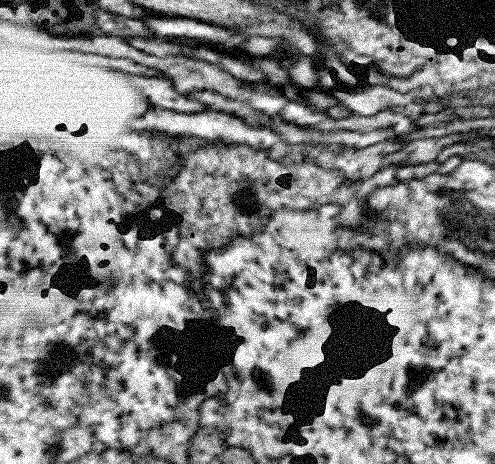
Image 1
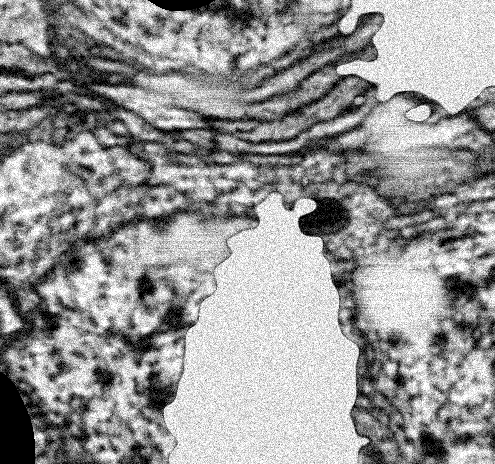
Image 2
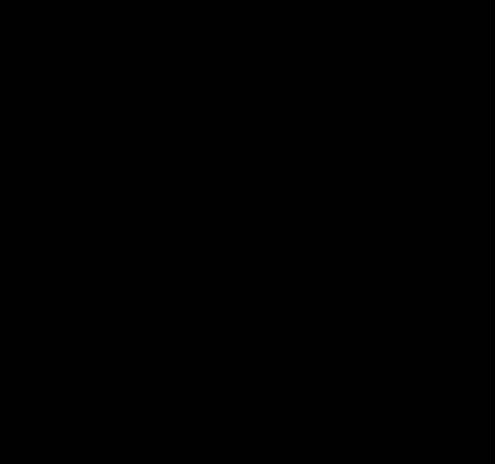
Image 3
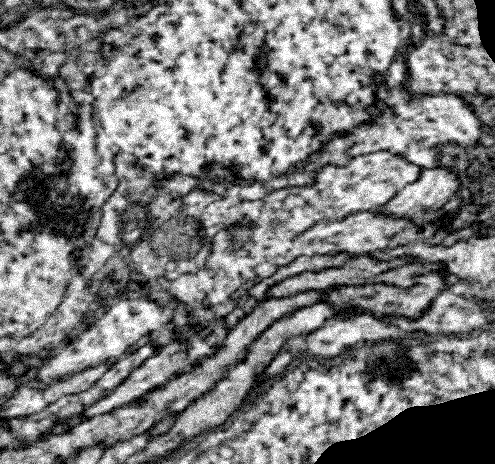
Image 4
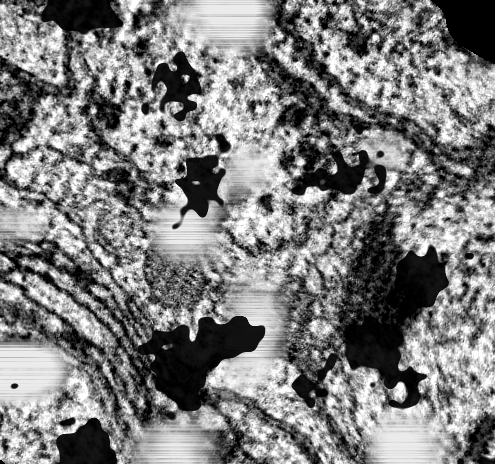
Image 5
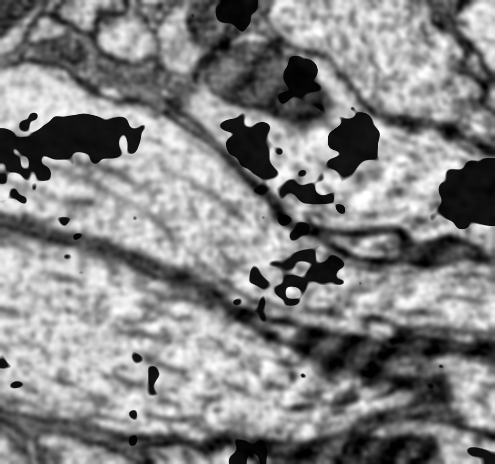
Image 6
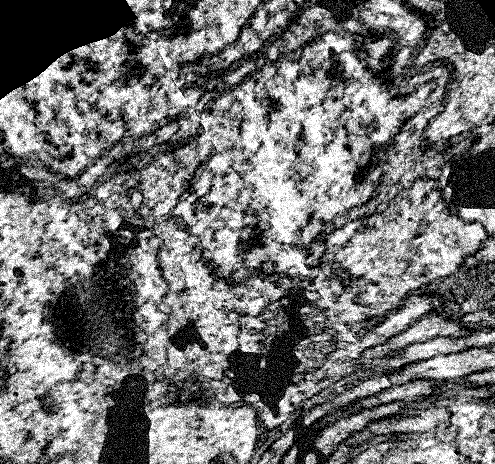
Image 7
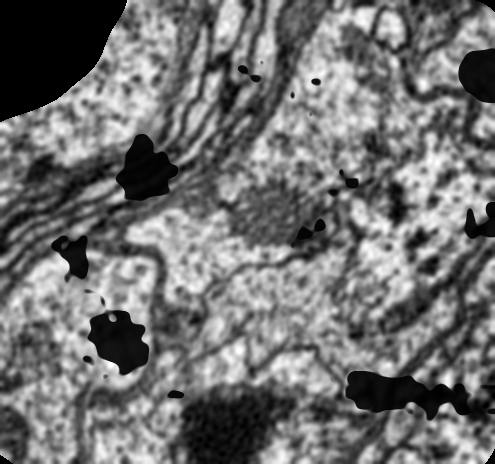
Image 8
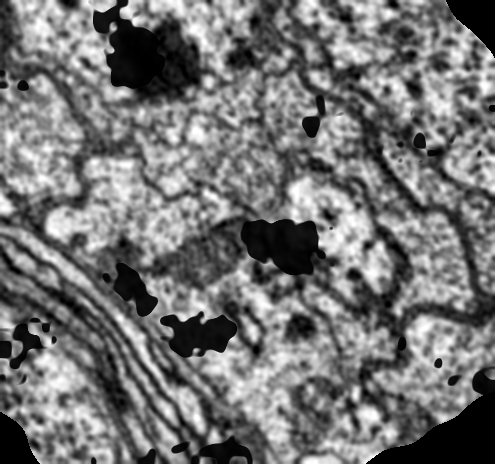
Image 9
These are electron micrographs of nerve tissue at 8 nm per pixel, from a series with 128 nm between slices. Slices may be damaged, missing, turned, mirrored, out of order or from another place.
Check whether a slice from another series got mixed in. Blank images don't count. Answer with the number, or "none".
6

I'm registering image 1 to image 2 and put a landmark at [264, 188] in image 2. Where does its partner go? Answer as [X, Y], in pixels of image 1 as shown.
[306, 174]

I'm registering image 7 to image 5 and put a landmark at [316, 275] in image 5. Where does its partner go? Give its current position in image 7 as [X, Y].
[163, 302]

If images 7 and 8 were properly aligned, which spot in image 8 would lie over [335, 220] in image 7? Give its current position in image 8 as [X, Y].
[374, 177]

